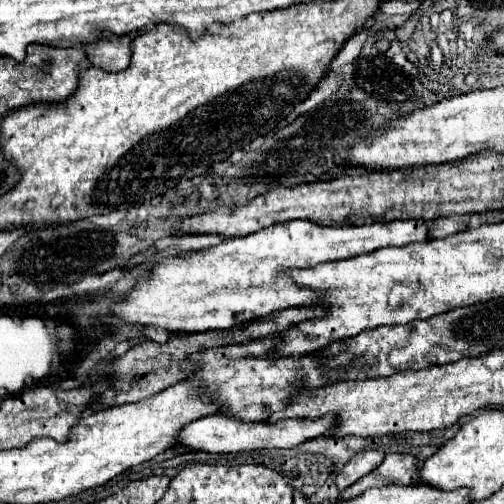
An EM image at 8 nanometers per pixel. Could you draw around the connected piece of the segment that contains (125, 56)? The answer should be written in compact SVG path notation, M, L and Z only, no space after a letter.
M108 35L100 37L94 43L84 45L84 51L88 49L88 61L94 67L106 69L106 71L124 71L130 65L132 57L132 37L130 35Z

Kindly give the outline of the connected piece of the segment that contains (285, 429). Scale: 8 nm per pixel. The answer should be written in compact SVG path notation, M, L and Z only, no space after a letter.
M208 415L204 419L196 419L176 435L176 443L194 449L194 451L206 451L206 453L240 453L240 451L254 451L254 449L266 449L266 447L296 447L308 439L320 437L328 427L332 425L330 417L322 419L282 419L276 423L242 423L232 417L224 415Z

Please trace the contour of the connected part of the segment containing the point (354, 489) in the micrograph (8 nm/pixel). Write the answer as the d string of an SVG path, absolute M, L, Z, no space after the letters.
M398 453L386 455L384 461L372 473L364 475L360 481L346 487L344 493L340 493L340 495L342 495L342 499L348 499L348 497L360 495L362 491L366 491L370 487L416 485L418 483L418 477L416 477L418 467L420 467L420 463L412 455L398 455Z

